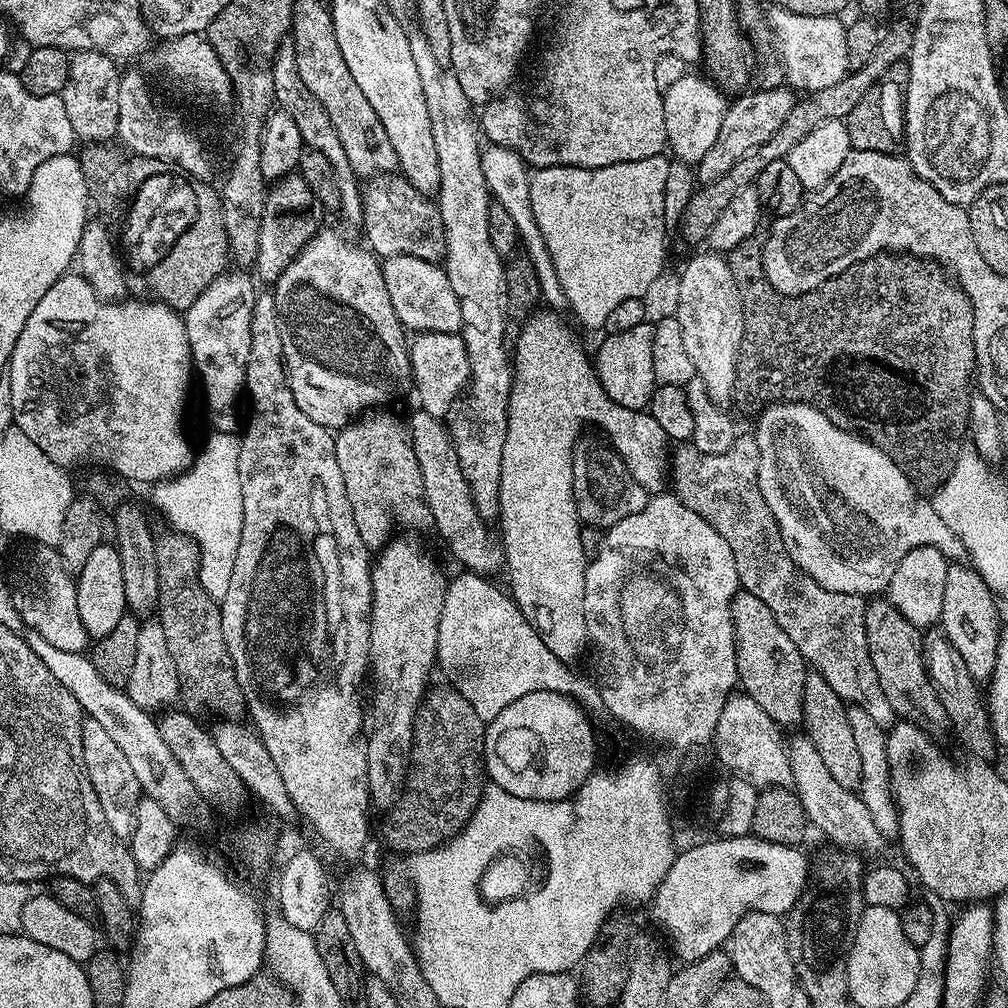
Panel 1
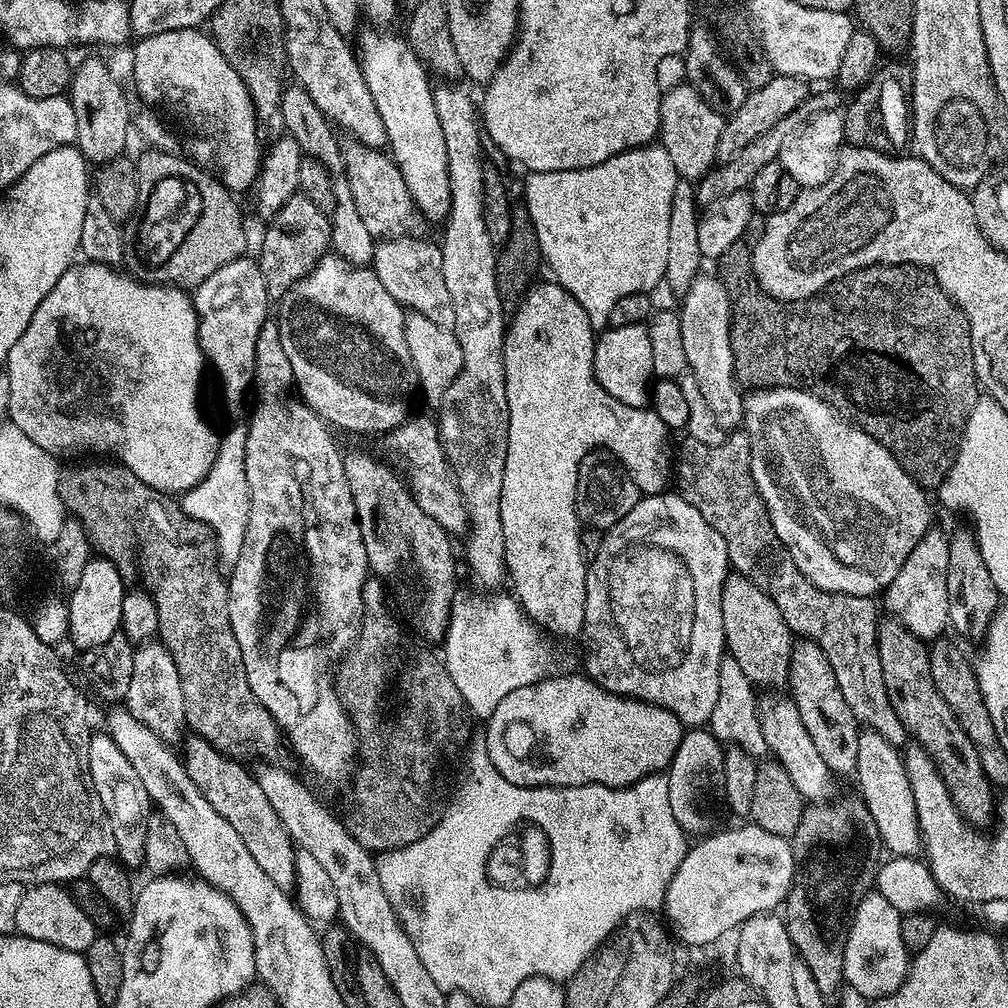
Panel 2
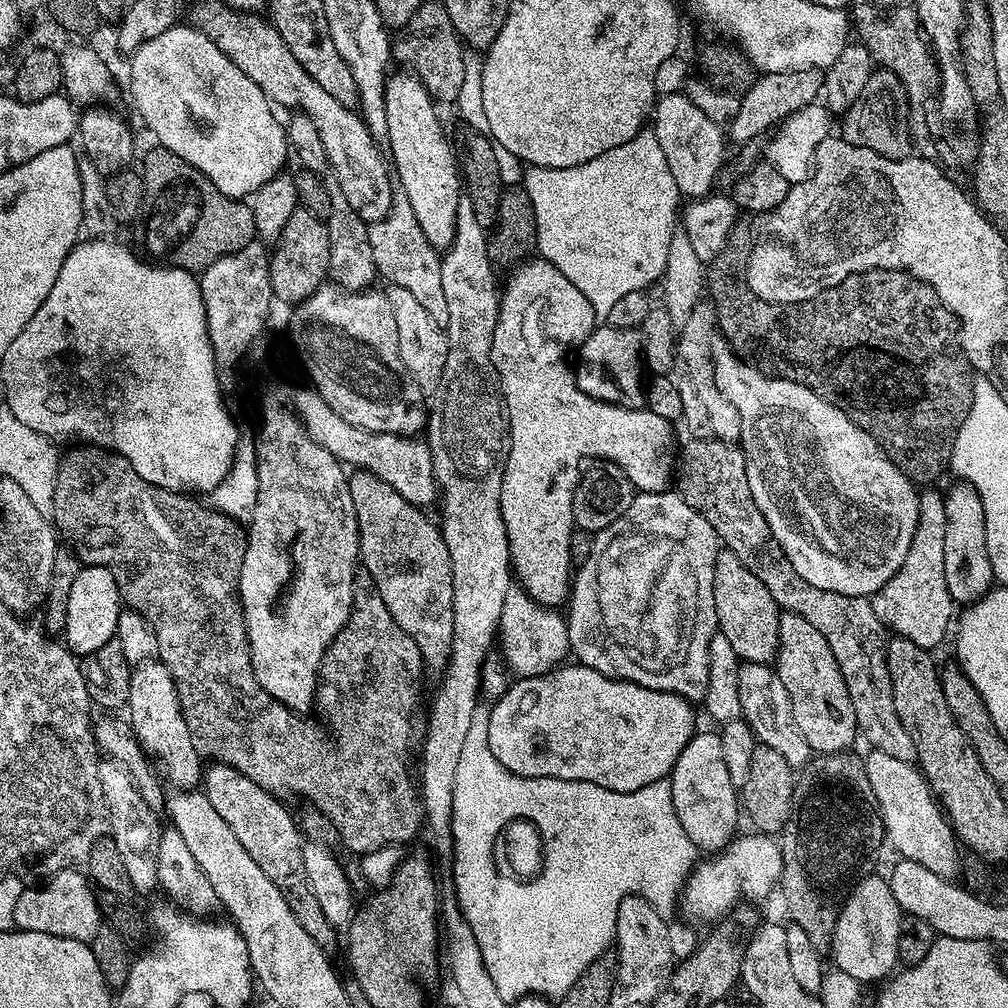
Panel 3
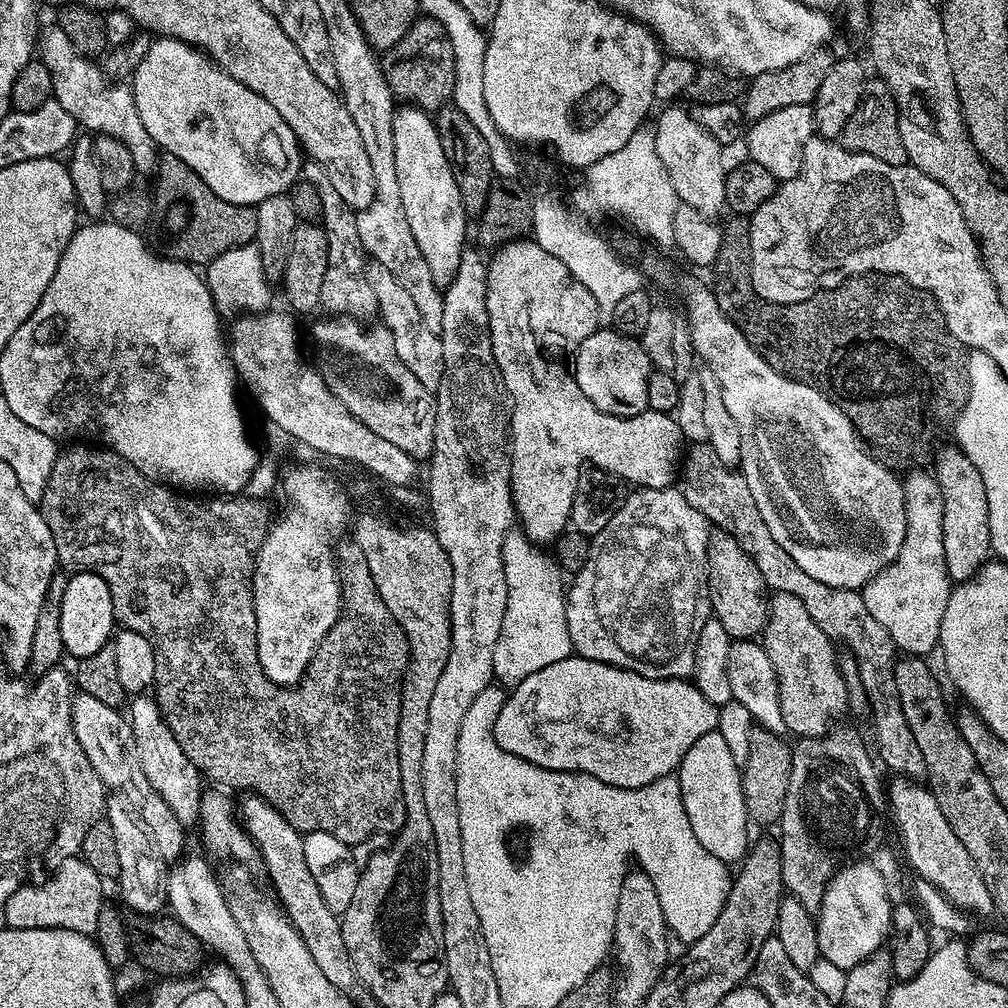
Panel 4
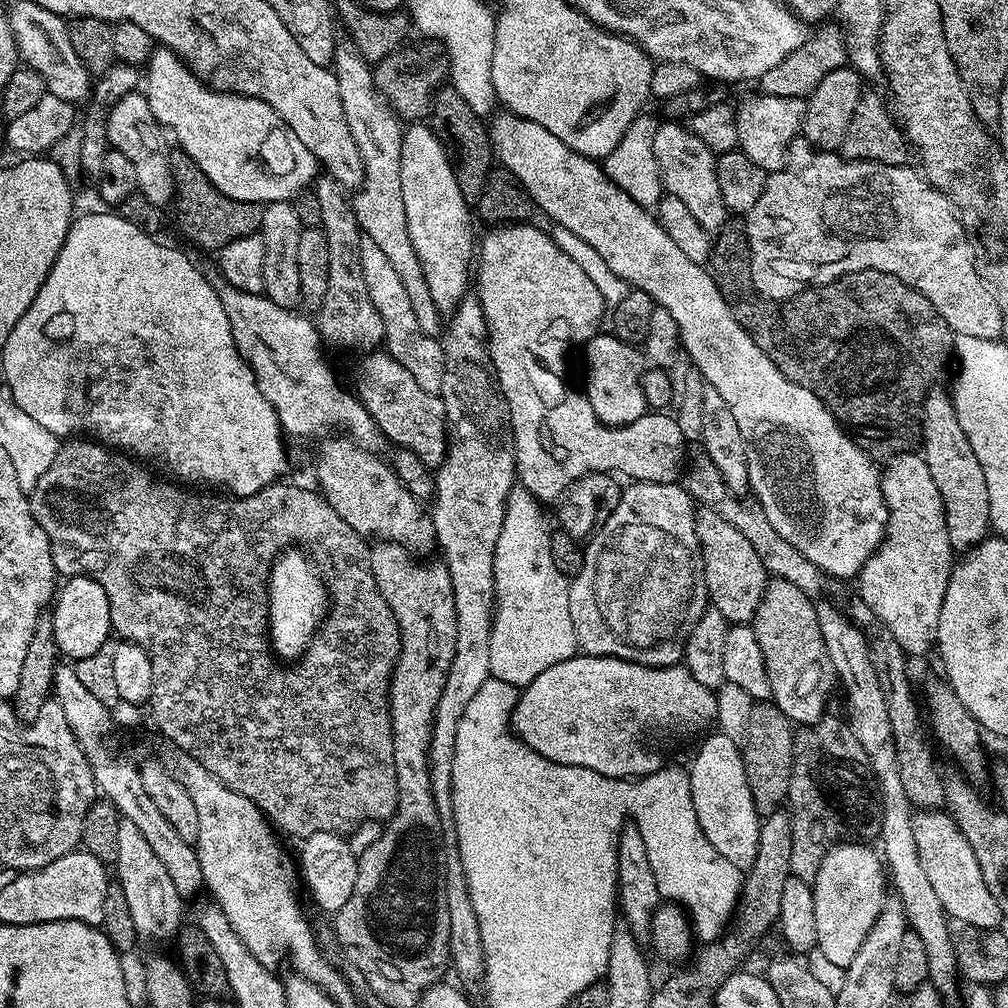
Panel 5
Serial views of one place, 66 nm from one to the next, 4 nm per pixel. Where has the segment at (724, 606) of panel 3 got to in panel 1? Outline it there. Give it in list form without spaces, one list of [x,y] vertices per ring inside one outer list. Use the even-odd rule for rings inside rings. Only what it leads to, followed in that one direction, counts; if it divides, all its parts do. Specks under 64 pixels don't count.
[[[743,590],[737,591],[730,606],[730,614],[736,635],[736,675],[743,695],[754,698],[754,702],[758,702],[758,706],[762,706],[762,710],[770,714],[770,718],[777,726],[799,725],[804,718],[802,694],[804,693],[804,680],[809,673],[804,655],[798,650],[798,646],[794,646],[794,642],[790,642],[790,634],[786,634],[786,630],[778,626],[778,618],[770,614],[770,606],[766,606],[762,598],[754,598],[754,594]]]

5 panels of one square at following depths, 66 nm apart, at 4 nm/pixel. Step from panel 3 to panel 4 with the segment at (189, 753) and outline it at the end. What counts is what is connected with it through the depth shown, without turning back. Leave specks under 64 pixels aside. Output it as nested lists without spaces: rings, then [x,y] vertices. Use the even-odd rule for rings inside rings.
[[[141,694],[133,695],[132,712],[130,711],[130,723],[134,730],[134,738],[138,742],[138,759],[142,762],[142,771],[145,772],[146,778],[150,778],[150,786],[162,794],[166,806],[174,810],[178,822],[186,826],[192,826],[200,818],[200,797],[202,787],[202,773],[186,758],[186,750],[178,742],[178,738],[170,730],[170,726],[164,721],[164,715],[156,705],[155,699],[151,695]]]

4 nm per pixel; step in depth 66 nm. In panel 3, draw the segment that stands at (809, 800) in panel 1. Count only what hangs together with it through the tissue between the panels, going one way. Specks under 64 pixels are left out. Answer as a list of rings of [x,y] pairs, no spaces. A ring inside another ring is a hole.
[[[741,663],[738,670],[738,698],[740,699],[740,716],[752,728],[752,734],[759,743],[770,746],[770,750],[782,754],[794,770],[807,769],[814,753],[812,747],[802,738],[802,730],[794,726],[790,710],[790,694],[782,686],[775,667],[767,664]]]

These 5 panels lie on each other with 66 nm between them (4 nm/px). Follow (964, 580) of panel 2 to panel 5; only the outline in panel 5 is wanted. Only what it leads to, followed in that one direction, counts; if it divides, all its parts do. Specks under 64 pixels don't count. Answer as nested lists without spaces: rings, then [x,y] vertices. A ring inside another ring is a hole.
[[[933,390],[924,397],[922,419],[922,455],[930,474],[942,494],[942,506],[946,514],[946,534],[950,534],[953,549],[967,550],[985,539],[990,532],[990,490],[986,490],[986,474],[974,458],[974,450],[958,422],[953,397]]]

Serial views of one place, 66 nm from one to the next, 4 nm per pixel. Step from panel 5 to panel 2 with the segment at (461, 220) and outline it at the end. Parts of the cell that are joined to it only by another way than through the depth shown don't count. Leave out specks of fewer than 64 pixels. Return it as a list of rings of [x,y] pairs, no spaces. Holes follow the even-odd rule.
[[[364,32],[360,36],[360,48],[360,73],[370,90],[370,98],[374,98],[374,106],[378,106],[378,118],[382,118],[382,126],[386,126],[387,147],[390,149],[391,159],[395,160],[402,179],[406,182],[406,190],[410,190],[415,211],[419,215],[421,212],[428,220],[443,221],[450,210],[450,174],[446,140],[442,138],[442,126],[439,125],[438,114],[434,111],[434,84],[430,73],[416,57],[416,51],[403,35],[395,36],[392,32]]]

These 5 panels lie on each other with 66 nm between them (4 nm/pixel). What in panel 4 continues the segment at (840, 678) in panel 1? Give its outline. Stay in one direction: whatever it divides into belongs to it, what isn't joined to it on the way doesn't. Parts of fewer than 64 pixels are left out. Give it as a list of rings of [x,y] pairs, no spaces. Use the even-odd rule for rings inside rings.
[[[707,442],[692,444],[689,449],[682,460],[682,491],[686,502],[701,512],[709,525],[719,531],[729,532],[739,542],[742,550],[750,554],[754,566],[762,570],[762,578],[773,593],[794,594],[794,598],[799,598],[802,606],[806,606],[810,618],[822,626],[827,636],[848,643],[849,650],[853,652],[849,653],[854,657],[856,669],[860,672],[860,685],[864,687],[867,703],[872,703],[872,732],[880,747],[879,763],[883,767],[885,764],[890,771],[896,772],[892,774],[905,780],[923,781],[926,777],[926,762],[922,758],[922,750],[918,750],[918,742],[914,742],[910,726],[906,724],[906,714],[902,714],[894,682],[898,649],[892,643],[890,634],[886,634],[870,610],[866,610],[863,595],[855,588],[835,588],[810,578],[810,574],[806,574],[802,566],[798,566],[794,558],[790,558],[790,554],[786,554],[786,550],[774,542],[774,534],[770,534],[766,522],[762,522],[754,494],[750,494],[750,486],[746,486],[743,475],[735,467],[724,464]]]

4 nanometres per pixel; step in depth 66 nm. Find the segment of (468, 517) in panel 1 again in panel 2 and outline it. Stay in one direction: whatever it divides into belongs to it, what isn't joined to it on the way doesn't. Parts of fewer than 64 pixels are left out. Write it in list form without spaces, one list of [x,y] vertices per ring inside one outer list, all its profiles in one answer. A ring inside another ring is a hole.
[[[415,416],[387,433],[388,448],[404,459],[403,475],[406,477],[408,489],[412,491],[414,502],[422,506],[422,511],[430,514],[430,518],[434,518],[434,522],[438,522],[438,526],[442,526],[442,530],[449,534],[467,533],[468,511],[440,445],[440,431],[436,428],[436,420],[428,416]]]

